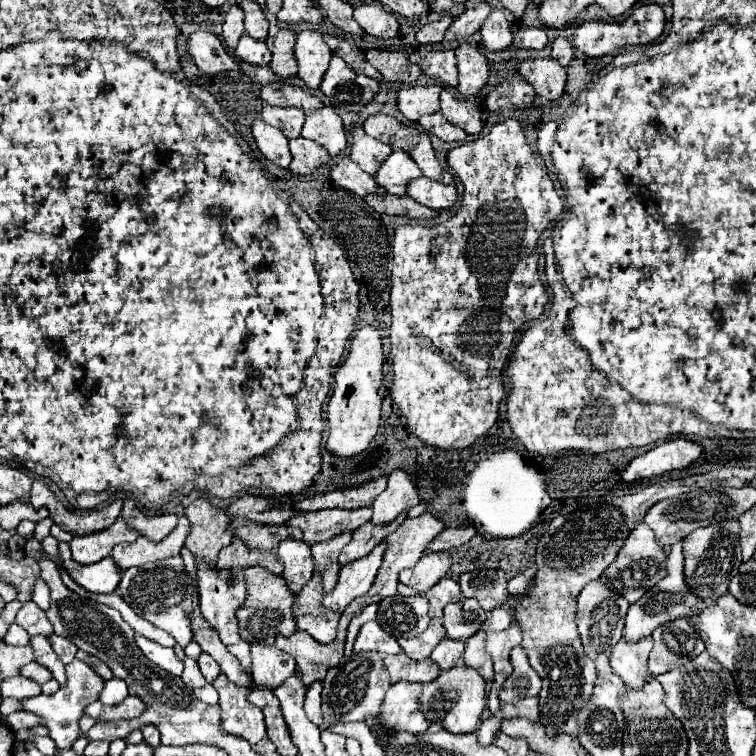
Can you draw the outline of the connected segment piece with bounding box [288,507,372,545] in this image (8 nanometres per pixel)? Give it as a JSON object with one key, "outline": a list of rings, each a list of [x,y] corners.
{"outline":[[[372,507],[360,509],[322,509],[314,513],[300,513],[288,521],[292,527],[300,527],[304,531],[304,541],[308,545],[318,543],[322,539],[330,539],[332,535],[340,535],[344,531],[354,531],[360,525],[368,523],[372,517]]]}

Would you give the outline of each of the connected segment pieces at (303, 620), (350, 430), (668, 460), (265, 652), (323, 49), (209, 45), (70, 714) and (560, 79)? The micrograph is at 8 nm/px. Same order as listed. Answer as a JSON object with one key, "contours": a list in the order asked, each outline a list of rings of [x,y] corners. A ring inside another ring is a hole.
{"contours":[[[[316,571],[312,579],[296,595],[294,619],[300,631],[310,633],[320,643],[332,643],[340,611],[326,611],[322,607],[322,599],[324,599],[322,575]]],[[[370,325],[360,329],[352,339],[350,355],[346,357],[344,365],[338,367],[334,375],[334,393],[328,403],[328,425],[330,437],[326,447],[338,457],[352,457],[368,449],[370,441],[374,439],[380,427],[380,397],[378,389],[382,385],[382,365],[384,353],[378,331]]],[[[678,437],[678,439],[666,441],[650,449],[648,453],[636,457],[622,473],[622,481],[632,483],[638,479],[648,479],[648,477],[662,475],[674,469],[686,469],[688,465],[698,461],[702,453],[704,449],[698,443],[688,441],[688,439]]],[[[252,643],[252,677],[258,685],[274,689],[294,673],[296,661],[292,659],[292,655],[280,651],[278,647]]],[[[302,31],[296,39],[296,59],[298,59],[298,77],[310,87],[318,89],[322,77],[332,59],[332,51],[324,43],[318,31]]],[[[196,31],[188,39],[188,51],[194,57],[194,63],[206,75],[218,75],[224,71],[240,71],[234,57],[222,47],[222,41],[210,31]]],[[[77,658],[66,665],[65,668],[68,681],[54,695],[38,695],[38,697],[30,697],[30,699],[22,701],[24,711],[32,711],[32,713],[40,715],[46,721],[50,737],[56,741],[58,749],[70,749],[72,743],[80,737],[78,721],[84,715],[84,709],[90,703],[98,701],[98,695],[104,687],[104,679],[100,678],[88,664]]],[[[528,59],[518,65],[518,71],[536,89],[538,97],[556,101],[564,93],[566,69],[554,59]]]]}

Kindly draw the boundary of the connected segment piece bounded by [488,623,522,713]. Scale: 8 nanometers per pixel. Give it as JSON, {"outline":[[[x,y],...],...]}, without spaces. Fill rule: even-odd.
{"outline":[[[512,623],[512,627],[508,627],[506,631],[488,633],[488,651],[490,651],[492,661],[494,661],[494,681],[492,681],[492,689],[488,693],[488,709],[490,709],[490,713],[498,713],[498,709],[500,709],[498,691],[502,687],[504,679],[512,673],[510,651],[520,641],[522,641],[522,635],[520,635],[520,629],[516,627],[516,623]]]}

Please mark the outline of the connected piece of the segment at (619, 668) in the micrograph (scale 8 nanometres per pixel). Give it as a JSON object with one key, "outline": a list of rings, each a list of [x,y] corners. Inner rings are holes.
{"outline":[[[644,637],[636,643],[628,643],[624,639],[620,639],[614,647],[612,647],[612,657],[610,657],[610,665],[614,669],[614,673],[618,677],[622,677],[622,681],[636,689],[640,685],[644,685],[644,681],[648,679],[648,653],[652,649],[652,637]]]}

